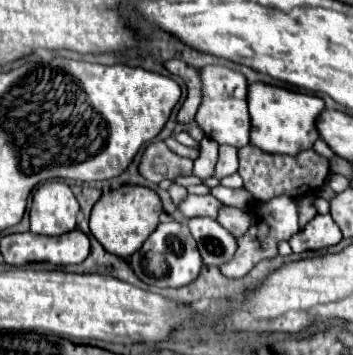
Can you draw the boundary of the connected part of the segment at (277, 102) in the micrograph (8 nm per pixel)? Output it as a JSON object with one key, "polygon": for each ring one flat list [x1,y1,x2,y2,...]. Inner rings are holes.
{"polygon":[[254,82,248,92,248,108,250,108,250,144,268,154,288,154,296,156,302,150,310,150,314,142,320,138,316,130,316,118,324,110,324,100,318,96,292,92,288,88]]}

